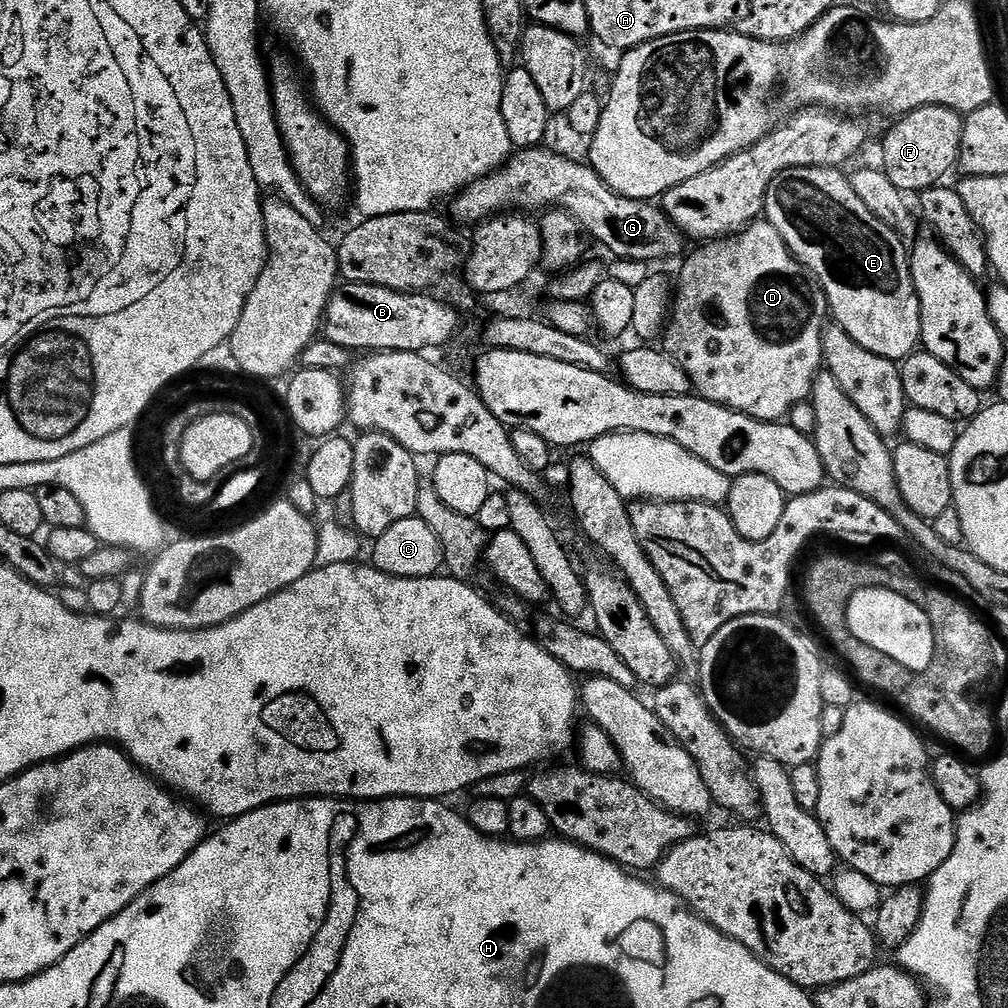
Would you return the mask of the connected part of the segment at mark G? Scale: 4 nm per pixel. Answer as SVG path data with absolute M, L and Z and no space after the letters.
M548 146L517 151L504 161L503 168L475 180L451 204L451 219L471 226L513 210L552 210L564 205L590 233L591 239L593 236L601 240L613 252L616 260L664 260L667 256L678 255L686 243L685 237L662 207L646 200L626 198L610 190L610 186L606 186L606 182L602 182L600 175L587 163L579 164L568 156L559 156L551 152Z

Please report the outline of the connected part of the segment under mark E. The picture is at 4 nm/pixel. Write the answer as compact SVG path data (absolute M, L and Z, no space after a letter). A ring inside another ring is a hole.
M834 167L785 170L770 182L769 192L765 196L763 215L768 223L774 226L774 230L778 230L778 234L782 234L786 246L796 255L797 260L815 276L820 284L820 289L824 292L824 297L828 299L831 319L835 323L842 325L846 330L846 334L850 334L850 338L854 338L854 342L858 342L858 346L862 346L887 360L903 362L905 358L917 351L920 344L920 303L918 302L918 294L914 290L914 278L910 274L910 266L908 265L910 252L905 241L900 239L897 232L890 226L886 226L886 222L882 222L882 218L870 214L870 206L866 206L866 202L862 202L862 198L858 198L858 194L854 194L851 179L847 175L843 176L844 174L841 169Z

